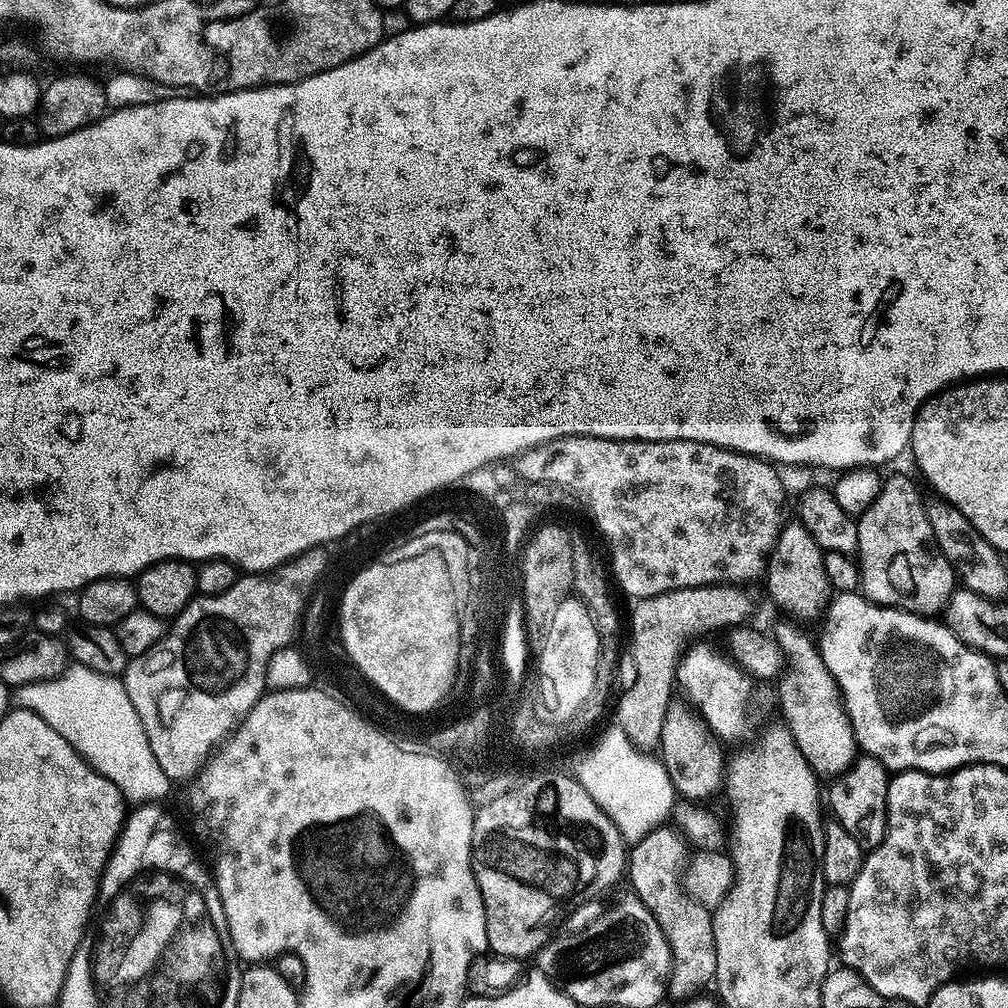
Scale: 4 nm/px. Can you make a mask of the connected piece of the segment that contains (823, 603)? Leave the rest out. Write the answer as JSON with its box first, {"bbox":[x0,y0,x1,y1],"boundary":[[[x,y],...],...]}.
{"bbox":[764,522,832,618],"boundary":[[[790,522],[781,528],[773,555],[769,557],[764,582],[768,584],[773,602],[787,613],[787,617],[814,618],[827,609],[832,591],[826,578],[824,552],[803,524]]]}

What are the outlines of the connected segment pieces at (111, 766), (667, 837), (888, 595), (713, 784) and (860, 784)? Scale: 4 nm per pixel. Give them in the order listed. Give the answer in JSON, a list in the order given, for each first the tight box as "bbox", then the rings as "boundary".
[{"bbox":[14,662,170,805],"boundary":[[[72,662],[49,680],[19,685],[14,692],[14,704],[38,714],[46,726],[58,730],[95,772],[118,786],[129,805],[163,801],[170,781],[162,766],[158,766],[154,750],[150,750],[146,730],[142,730],[142,718],[138,718],[138,710],[130,703],[123,679]]]},{"bbox":[626,826,716,1002],"boundary":[[[661,826],[646,834],[646,838],[635,841],[626,856],[626,880],[632,883],[631,891],[644,903],[646,910],[654,914],[658,926],[662,926],[662,934],[672,951],[672,972],[668,976],[667,995],[673,996],[677,1002],[699,997],[703,993],[700,991],[707,984],[709,987],[716,979],[716,946],[712,929],[712,912],[684,891],[684,885],[681,883],[682,863],[686,858],[684,846],[686,846],[686,840],[676,828]]]},{"bbox":[856,476,958,618],"boundary":[[[892,476],[880,485],[878,498],[856,520],[858,563],[863,595],[886,608],[901,608],[919,616],[936,618],[958,587],[950,561],[936,544],[927,518],[925,501],[908,476]]]},{"bbox":[658,699,726,802],"boundary":[[[673,699],[666,710],[666,722],[662,722],[662,738],[658,749],[659,759],[670,774],[670,782],[683,799],[704,802],[707,796],[721,791],[726,780],[726,752],[720,749],[721,741],[712,727],[691,703],[683,704]]]},{"bbox":[826,755,889,850],"boundary":[[[861,755],[848,771],[835,777],[832,784],[826,788],[826,804],[832,807],[835,823],[841,824],[852,837],[860,844],[861,848],[871,850],[884,841],[884,835],[888,833],[888,782],[889,769],[882,762],[878,762],[873,756]]]}]

